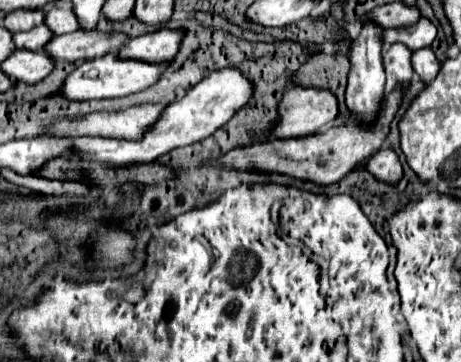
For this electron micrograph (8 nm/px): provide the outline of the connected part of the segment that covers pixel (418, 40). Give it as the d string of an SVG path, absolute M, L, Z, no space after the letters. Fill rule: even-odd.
M420 18L416 24L410 24L406 28L388 28L384 30L384 44L406 44L412 52L420 50L420 48L426 48L434 42L436 38L436 26L426 20L426 18Z

